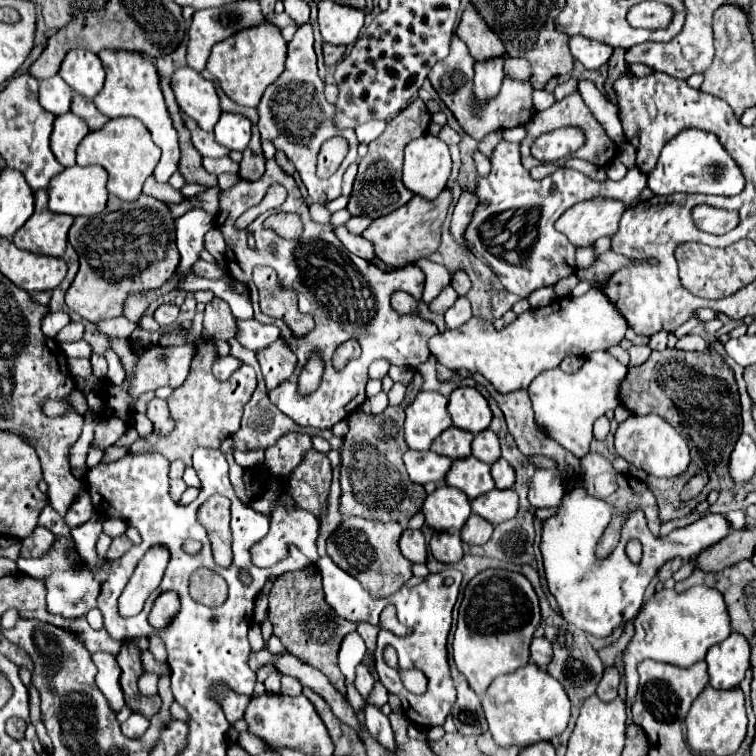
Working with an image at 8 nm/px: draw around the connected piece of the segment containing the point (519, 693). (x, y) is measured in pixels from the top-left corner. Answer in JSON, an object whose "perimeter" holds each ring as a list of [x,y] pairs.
{"perimeter":[[[533,662],[511,674],[499,676],[487,688],[481,704],[493,740],[501,746],[523,748],[541,740],[551,740],[553,736],[559,736],[567,728],[571,718],[571,704],[559,680],[553,680],[553,676],[537,668]]]}

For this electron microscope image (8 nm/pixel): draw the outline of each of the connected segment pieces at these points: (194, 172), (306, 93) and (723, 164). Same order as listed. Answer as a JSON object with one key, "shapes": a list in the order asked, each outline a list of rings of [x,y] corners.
{"shapes":[[[[161,76],[161,92],[167,102],[167,110],[171,114],[173,126],[179,132],[179,146],[181,146],[181,162],[179,162],[179,172],[189,184],[205,184],[205,186],[217,186],[217,176],[211,176],[203,166],[201,166],[201,154],[193,148],[189,140],[189,130],[183,124],[183,118],[179,114],[179,106],[175,102],[173,90],[169,86],[169,80]]],[[[305,22],[305,24],[297,26],[297,32],[295,32],[295,36],[293,36],[293,40],[289,42],[287,48],[289,48],[287,50],[287,64],[285,64],[283,74],[273,84],[269,84],[269,88],[261,96],[261,104],[257,106],[257,114],[259,114],[259,124],[257,126],[259,126],[259,132],[261,132],[261,142],[269,140],[269,142],[273,142],[273,146],[277,150],[285,152],[285,156],[291,160],[297,174],[301,176],[303,184],[307,186],[311,202],[333,200],[341,194],[341,176],[343,176],[343,172],[357,158],[359,140],[355,136],[355,130],[343,128],[339,132],[339,136],[345,136],[349,140],[349,154],[347,154],[345,162],[327,180],[319,180],[315,176],[317,152],[319,152],[321,144],[327,138],[337,136],[337,126],[333,124],[335,106],[327,102],[327,98],[323,94],[325,82],[317,74],[317,56],[315,56],[315,50],[313,50],[311,22]]],[[[685,128],[661,150],[655,170],[647,178],[647,186],[653,194],[667,196],[679,192],[699,192],[699,194],[721,194],[733,196],[745,188],[745,178],[737,162],[725,152],[725,146],[711,132],[701,132],[699,128]]]]}

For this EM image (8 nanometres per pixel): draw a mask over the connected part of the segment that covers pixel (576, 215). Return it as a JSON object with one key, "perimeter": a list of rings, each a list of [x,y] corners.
{"perimeter":[[[591,198],[581,204],[573,204],[555,224],[573,246],[595,244],[601,236],[613,236],[619,220],[625,212],[625,204],[615,198]]]}

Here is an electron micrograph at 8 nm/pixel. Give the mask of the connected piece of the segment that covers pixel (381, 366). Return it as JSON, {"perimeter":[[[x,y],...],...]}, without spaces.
{"perimeter":[[[379,359],[369,367],[369,378],[382,380],[388,374],[390,364],[387,360]]]}

